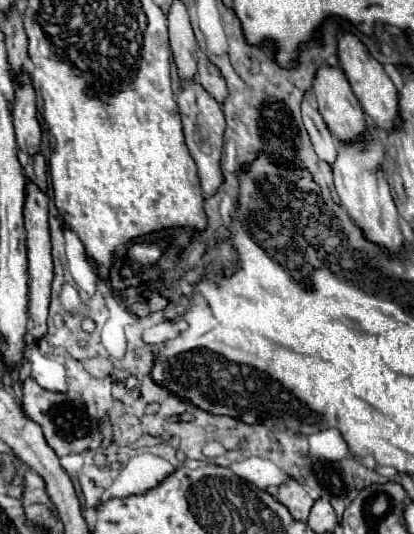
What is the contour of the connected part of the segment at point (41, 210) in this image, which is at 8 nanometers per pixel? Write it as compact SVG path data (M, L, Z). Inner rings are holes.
M27 181L25 187L25 205L23 205L25 229L27 229L27 247L29 247L29 317L33 321L31 335L41 339L47 333L47 307L53 279L53 261L51 261L51 241L49 241L49 225L47 225L47 195L33 181Z

